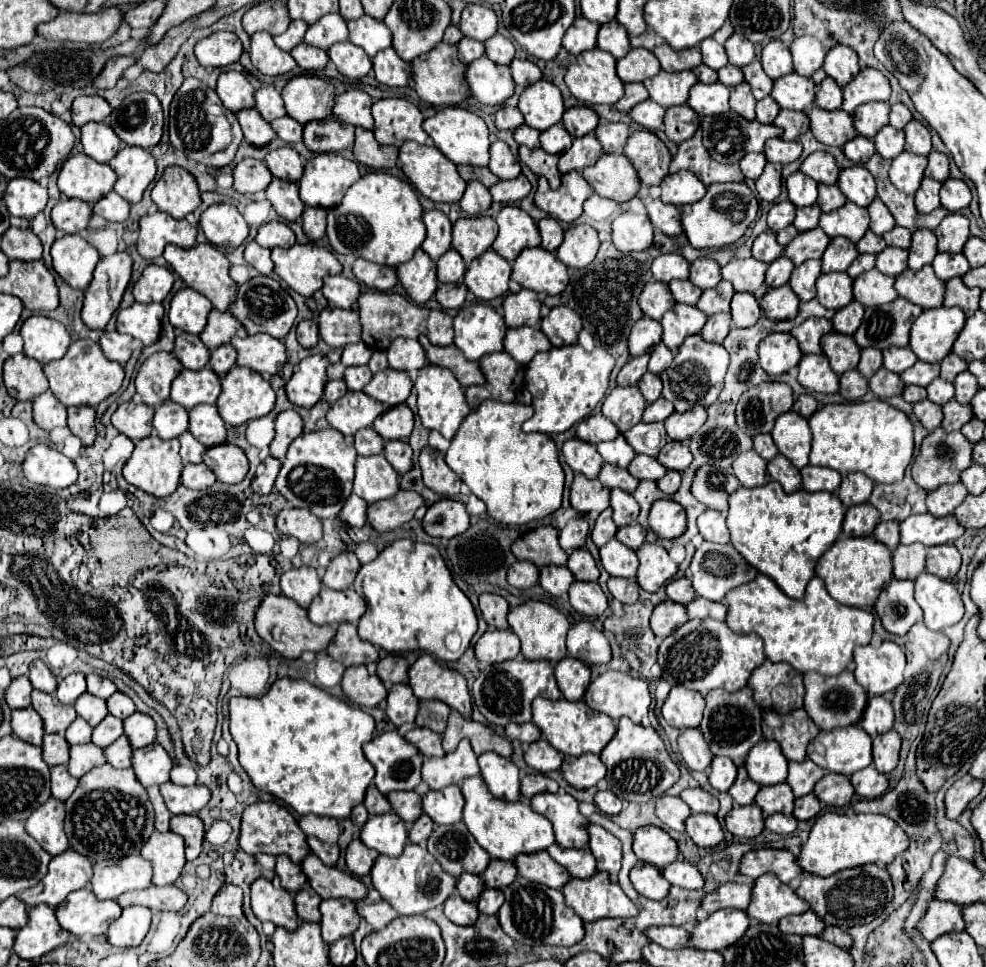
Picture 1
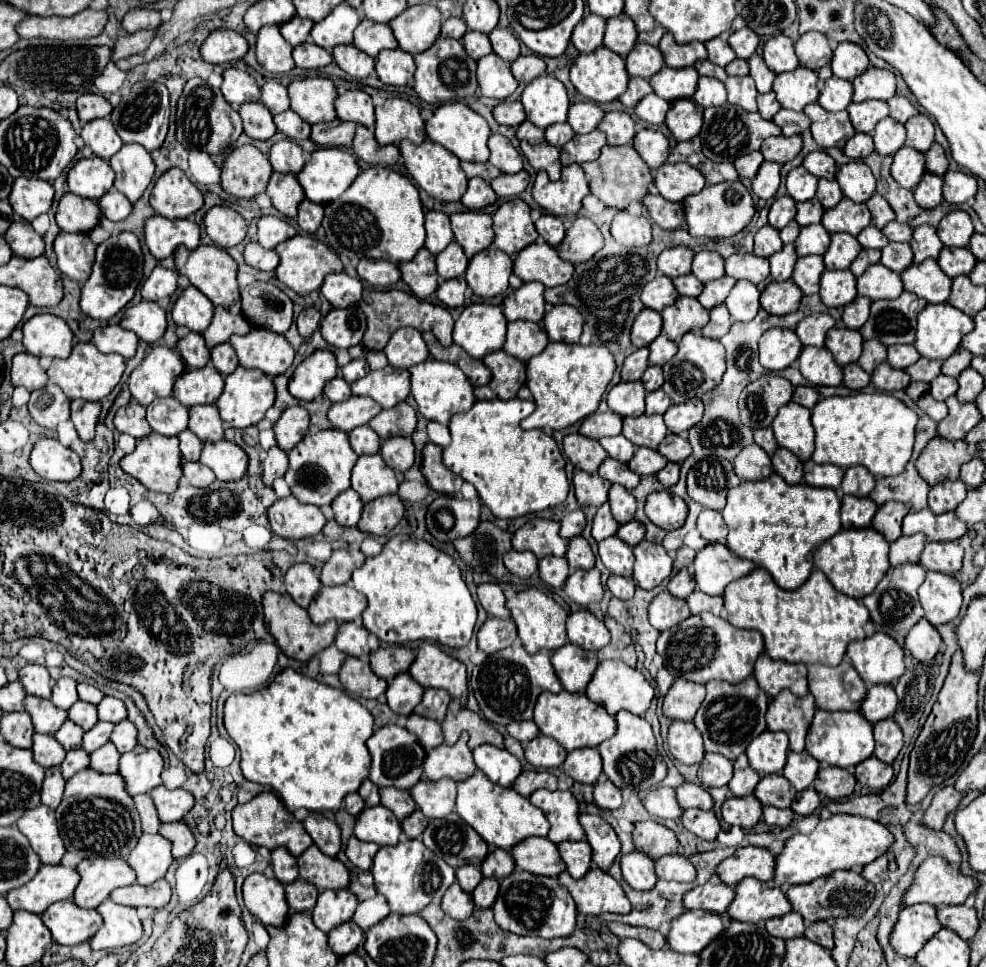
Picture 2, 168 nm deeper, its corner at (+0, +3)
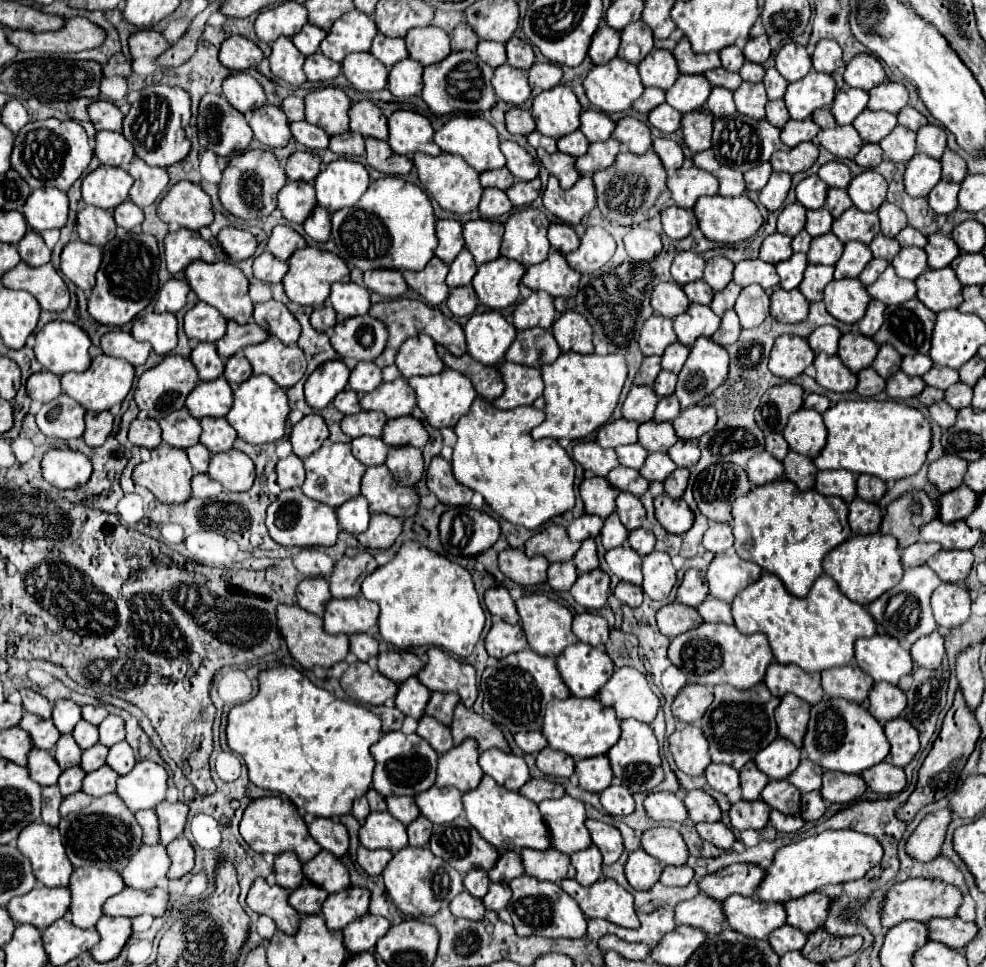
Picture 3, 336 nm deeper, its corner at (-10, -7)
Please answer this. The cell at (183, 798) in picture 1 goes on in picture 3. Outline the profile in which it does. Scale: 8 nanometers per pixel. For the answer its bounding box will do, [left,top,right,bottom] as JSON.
[156,802,188,846]

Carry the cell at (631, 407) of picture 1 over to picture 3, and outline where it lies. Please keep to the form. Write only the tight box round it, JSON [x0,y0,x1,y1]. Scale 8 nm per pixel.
[622,386,658,422]

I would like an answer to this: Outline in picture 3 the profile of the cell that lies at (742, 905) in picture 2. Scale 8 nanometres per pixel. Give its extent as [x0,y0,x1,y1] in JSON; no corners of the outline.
[722,896,786,938]

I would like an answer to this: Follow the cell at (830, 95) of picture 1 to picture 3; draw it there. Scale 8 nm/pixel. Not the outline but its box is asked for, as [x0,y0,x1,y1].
[832,88,868,124]

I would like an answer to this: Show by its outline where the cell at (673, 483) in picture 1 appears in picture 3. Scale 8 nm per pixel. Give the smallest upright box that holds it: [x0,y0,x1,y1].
[664,468,688,498]

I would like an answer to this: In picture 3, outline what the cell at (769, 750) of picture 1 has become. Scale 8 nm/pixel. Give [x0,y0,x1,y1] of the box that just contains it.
[756,738,802,780]

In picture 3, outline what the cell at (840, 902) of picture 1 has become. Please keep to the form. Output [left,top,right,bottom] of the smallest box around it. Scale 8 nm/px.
[784,892,830,934]

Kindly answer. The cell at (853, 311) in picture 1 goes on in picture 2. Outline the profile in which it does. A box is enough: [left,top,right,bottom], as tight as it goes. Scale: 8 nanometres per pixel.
[842,296,872,330]

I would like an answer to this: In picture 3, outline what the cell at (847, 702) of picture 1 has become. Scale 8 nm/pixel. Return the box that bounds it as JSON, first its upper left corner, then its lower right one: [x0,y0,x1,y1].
[822,664,874,702]

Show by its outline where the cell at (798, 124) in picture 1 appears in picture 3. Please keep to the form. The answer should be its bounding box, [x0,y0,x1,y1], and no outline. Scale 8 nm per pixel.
[782,118,820,146]

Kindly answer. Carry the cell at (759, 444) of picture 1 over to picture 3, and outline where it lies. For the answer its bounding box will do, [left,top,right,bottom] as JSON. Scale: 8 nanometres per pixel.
[766,432,788,460]

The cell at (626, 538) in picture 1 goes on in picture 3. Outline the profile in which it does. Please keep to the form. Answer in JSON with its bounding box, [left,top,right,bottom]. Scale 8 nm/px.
[628,528,656,556]

